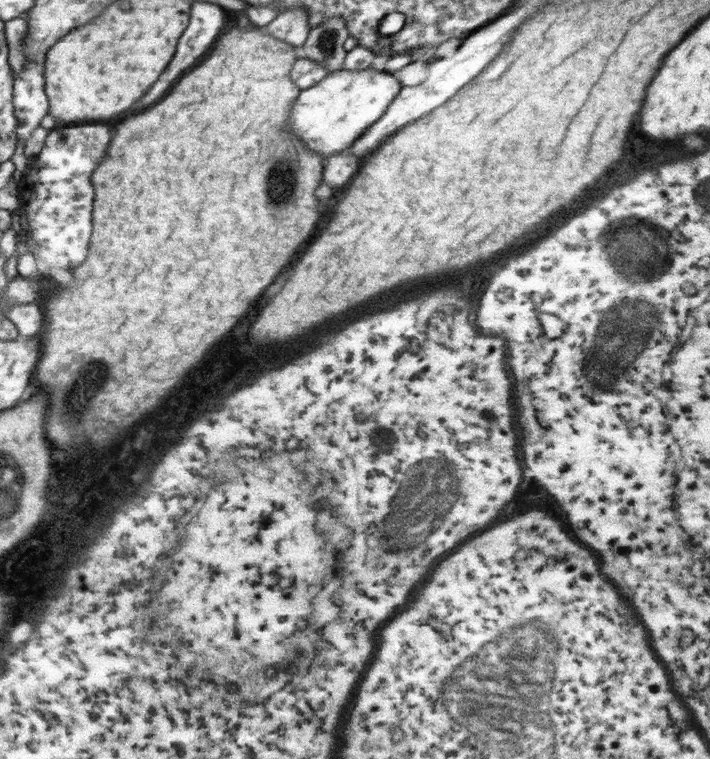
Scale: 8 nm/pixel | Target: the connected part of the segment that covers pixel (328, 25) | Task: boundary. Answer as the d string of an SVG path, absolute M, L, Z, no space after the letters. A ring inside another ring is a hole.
M330 18L322 26L311 31L308 42L303 48L306 58L324 62L330 68L330 74L346 69L349 51L344 48L348 38L352 36L346 18Z

